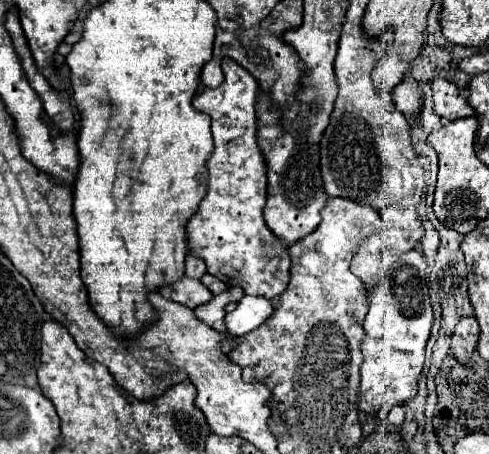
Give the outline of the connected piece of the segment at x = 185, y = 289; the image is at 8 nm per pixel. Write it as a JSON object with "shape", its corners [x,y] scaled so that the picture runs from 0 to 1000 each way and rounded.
{"shape":[[[374,608],[370,621],[362,626],[350,626],[350,630],[337,630],[325,639],[337,656],[354,661],[354,665],[366,665],[382,678],[403,678],[419,665],[427,665],[436,656],[436,648],[411,626],[411,617],[391,617],[382,608]]]}

